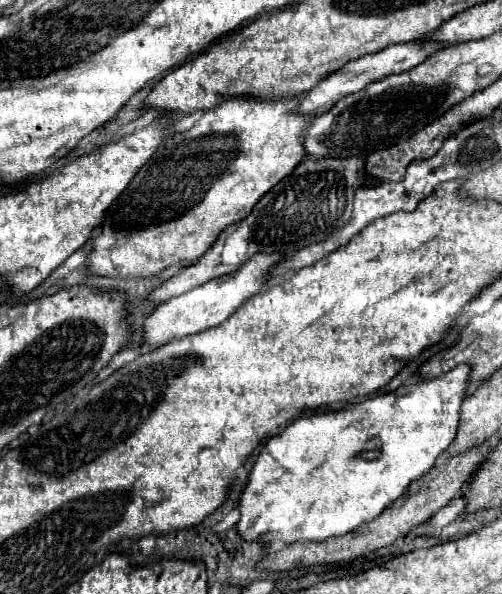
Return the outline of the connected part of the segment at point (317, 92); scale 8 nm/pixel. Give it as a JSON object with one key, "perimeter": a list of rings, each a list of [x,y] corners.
{"perimeter":[[[412,41],[412,43],[400,43],[400,45],[388,45],[384,47],[382,51],[376,51],[372,55],[364,55],[360,59],[354,59],[352,63],[346,63],[342,69],[338,69],[336,73],[330,73],[328,77],[324,77],[316,87],[312,87],[306,95],[300,97],[300,103],[298,103],[298,111],[304,113],[304,115],[314,115],[318,111],[324,113],[328,109],[332,109],[342,97],[354,93],[354,91],[360,91],[362,87],[366,87],[368,83],[374,83],[374,81],[380,81],[388,75],[394,75],[394,73],[404,73],[416,65],[420,65],[436,47],[426,43],[426,47],[422,49],[420,43]]]}

